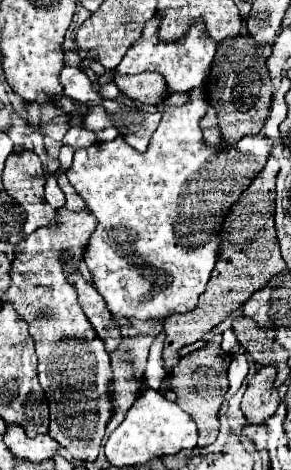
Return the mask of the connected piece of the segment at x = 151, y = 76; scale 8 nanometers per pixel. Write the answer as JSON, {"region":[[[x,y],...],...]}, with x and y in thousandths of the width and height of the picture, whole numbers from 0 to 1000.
{"region":[[[474,155],[474,160],[385,160],[385,172],[447,211],[550,223],[570,202],[570,172],[550,155]]]}

